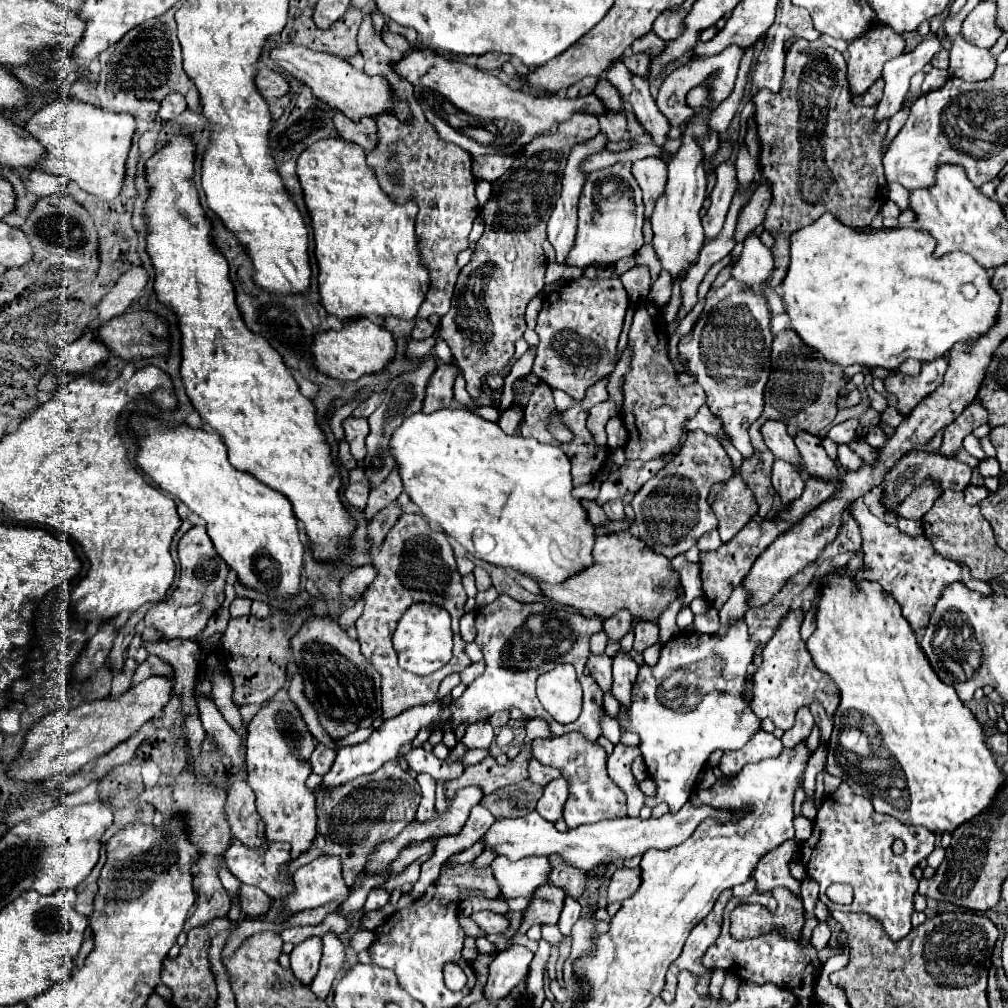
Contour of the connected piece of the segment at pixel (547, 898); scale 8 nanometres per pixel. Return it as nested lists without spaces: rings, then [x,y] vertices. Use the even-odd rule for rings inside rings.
[[[550,883],[540,885],[532,897],[528,907],[524,909],[524,919],[520,925],[520,931],[526,933],[532,925],[556,925],[562,905],[564,905],[566,893],[560,891],[560,887],[554,887]]]

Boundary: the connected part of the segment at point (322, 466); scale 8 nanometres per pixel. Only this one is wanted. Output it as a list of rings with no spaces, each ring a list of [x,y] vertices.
[[[176,135],[160,151],[146,161],[146,181],[150,195],[144,201],[144,223],[148,229],[146,251],[152,259],[156,279],[156,299],[170,307],[178,317],[180,329],[180,375],[194,409],[202,421],[222,435],[228,447],[230,463],[256,475],[268,487],[286,495],[294,507],[296,517],[302,521],[308,541],[312,543],[314,557],[326,559],[346,547],[350,533],[354,531],[354,519],[344,511],[340,501],[340,473],[332,463],[330,445],[316,423],[316,409],[308,397],[298,391],[298,383],[288,373],[280,353],[270,343],[252,333],[242,319],[236,305],[236,291],[230,281],[228,263],[212,239],[212,221],[200,205],[198,191],[194,187],[194,139],[192,135]]]

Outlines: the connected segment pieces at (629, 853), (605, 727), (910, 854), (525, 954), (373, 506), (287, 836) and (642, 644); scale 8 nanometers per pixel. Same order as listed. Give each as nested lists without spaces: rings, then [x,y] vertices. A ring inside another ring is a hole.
[[[686,803],[676,815],[666,813],[658,819],[640,819],[640,817],[624,817],[624,819],[604,819],[594,825],[580,825],[576,829],[568,829],[566,833],[560,833],[554,823],[548,819],[536,815],[536,811],[518,817],[518,819],[500,819],[496,821],[488,833],[480,839],[484,843],[484,849],[490,849],[496,857],[506,855],[510,861],[518,861],[522,857],[548,857],[548,855],[560,855],[566,863],[572,867],[578,867],[582,871],[592,871],[598,865],[604,863],[616,863],[626,861],[632,857],[644,855],[648,849],[670,849],[682,843],[692,835],[692,831],[698,827],[700,821],[714,817],[718,821],[726,821],[728,813],[716,811],[712,807],[694,807]]]
[[[604,707],[600,709],[600,729],[602,729],[602,735],[606,737],[606,739],[610,739],[614,745],[620,741],[620,727],[616,727],[616,719],[614,717],[610,717],[606,711],[604,711]]]
[[[846,781],[840,783],[838,791],[832,793],[830,797],[824,799],[822,807],[818,809],[818,815],[814,819],[814,829],[812,835],[808,837],[806,843],[802,843],[800,847],[800,863],[806,869],[806,875],[810,879],[814,879],[820,885],[820,901],[828,905],[830,911],[854,911],[854,913],[868,913],[870,917],[874,917],[884,933],[892,939],[892,941],[900,941],[904,939],[910,931],[912,931],[912,923],[910,917],[914,913],[914,895],[918,893],[918,879],[914,879],[912,871],[914,867],[918,867],[920,861],[924,861],[934,849],[934,833],[928,831],[926,827],[914,827],[914,825],[904,825],[898,819],[892,819],[888,815],[876,813],[870,799],[864,799],[860,795],[856,795]],[[894,839],[902,839],[906,843],[906,849],[902,855],[896,855],[892,851],[892,841]],[[834,883],[848,883],[854,889],[854,901],[850,905],[840,905],[828,899],[826,889]]]
[[[512,945],[500,951],[488,967],[488,981],[484,987],[486,997],[492,1001],[506,997],[512,989],[526,983],[532,957],[534,953],[520,945]]]
[[[394,469],[392,475],[388,477],[388,481],[384,481],[376,491],[370,491],[368,505],[362,511],[366,523],[372,523],[374,515],[378,511],[382,511],[384,507],[388,507],[400,493],[402,493],[402,483],[400,483],[400,475],[396,475],[396,469]]]
[[[280,689],[266,705],[260,707],[260,711],[252,717],[252,721],[246,727],[246,767],[248,777],[246,783],[252,787],[256,795],[256,809],[266,825],[266,837],[268,841],[288,841],[292,845],[292,857],[298,857],[298,853],[306,851],[316,835],[316,797],[306,787],[306,779],[312,773],[310,771],[310,755],[316,747],[312,733],[308,731],[308,725],[302,719],[302,713],[298,705],[288,697],[286,689]]]
[[[640,621],[634,629],[634,651],[642,653],[646,647],[654,645],[658,641],[658,625],[652,621]]]

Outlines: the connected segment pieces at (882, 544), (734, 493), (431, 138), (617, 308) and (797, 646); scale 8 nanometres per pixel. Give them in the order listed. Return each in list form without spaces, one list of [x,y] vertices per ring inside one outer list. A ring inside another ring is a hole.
[[[856,499],[848,507],[852,519],[860,527],[862,535],[862,553],[864,553],[864,573],[858,573],[856,579],[870,579],[882,585],[882,589],[892,595],[900,605],[904,617],[910,621],[912,629],[918,631],[920,627],[928,625],[932,607],[940,597],[940,591],[960,581],[960,565],[956,561],[940,557],[924,535],[920,537],[906,537],[900,533],[896,525],[886,525],[882,519],[874,517],[864,503],[864,499]]]
[[[740,475],[728,479],[726,487],[722,489],[720,497],[712,505],[716,517],[718,517],[718,533],[720,539],[726,543],[730,541],[758,511],[754,495],[748,491],[746,483],[740,479]]]
[[[366,15],[360,25],[358,49],[366,61],[364,71],[368,75],[382,75],[390,85],[392,99],[408,101],[412,109],[412,117],[406,123],[400,121],[394,113],[376,115],[378,143],[370,153],[366,153],[366,163],[374,169],[382,191],[394,203],[414,201],[418,205],[418,217],[416,217],[416,237],[420,241],[418,251],[420,251],[420,261],[428,269],[430,287],[416,318],[412,321],[400,317],[384,317],[384,329],[388,329],[394,337],[410,337],[418,319],[427,319],[428,315],[432,314],[442,317],[450,309],[452,291],[460,271],[456,267],[456,255],[468,249],[466,237],[480,209],[474,193],[476,177],[472,173],[472,155],[452,143],[444,143],[442,139],[438,139],[436,131],[432,131],[432,125],[426,121],[424,111],[420,111],[420,105],[412,95],[412,85],[404,81],[404,77],[400,77],[396,71],[392,71],[390,61],[400,59],[402,53],[390,49],[382,41],[382,37],[374,35],[370,15]]]
[[[580,277],[564,285],[558,299],[544,297],[544,305],[536,323],[540,343],[532,373],[550,387],[562,389],[574,399],[582,399],[590,385],[614,371],[616,345],[626,307],[628,293],[620,277],[596,281]],[[570,289],[574,291],[574,297],[570,297]],[[576,293],[580,293],[580,297],[576,297]]]
[[[788,611],[786,617],[780,621],[774,637],[762,645],[762,663],[756,667],[752,675],[752,701],[750,707],[756,711],[760,719],[770,717],[776,727],[788,731],[794,723],[794,713],[802,705],[810,705],[814,699],[818,699],[826,713],[832,715],[836,711],[836,687],[832,687],[832,681],[828,675],[816,669],[812,661],[808,661],[808,649],[806,643],[800,637],[800,625],[802,625],[802,611]]]

